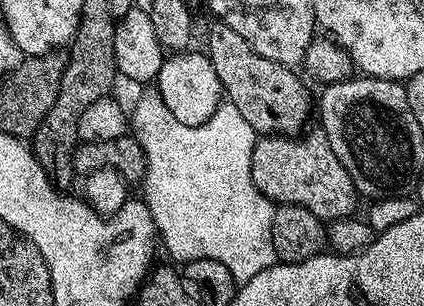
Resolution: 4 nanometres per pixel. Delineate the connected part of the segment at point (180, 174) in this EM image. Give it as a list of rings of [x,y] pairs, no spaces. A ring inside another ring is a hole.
[[[157,92],[146,93],[134,105],[129,114],[128,125],[132,135],[140,143],[146,160],[144,200],[154,220],[157,236],[166,244],[166,249],[178,263],[196,259],[216,259],[232,271],[235,282],[241,283],[260,275],[275,264],[272,247],[272,219],[275,202],[264,197],[252,183],[252,151],[256,134],[247,120],[232,104],[223,103],[203,125],[180,123]]]

